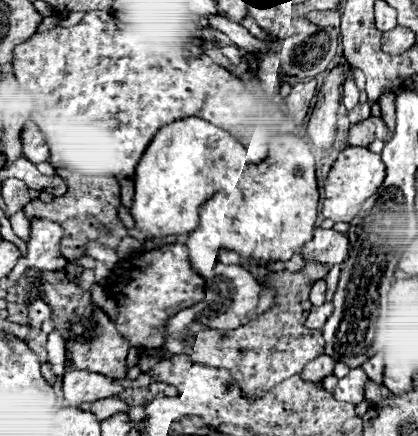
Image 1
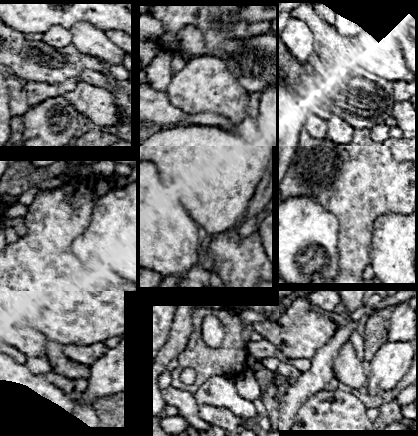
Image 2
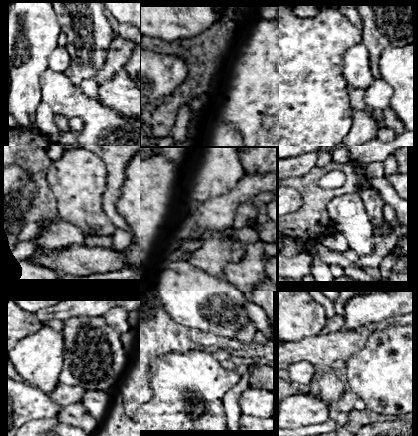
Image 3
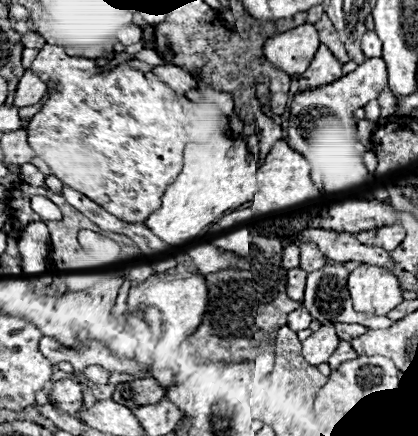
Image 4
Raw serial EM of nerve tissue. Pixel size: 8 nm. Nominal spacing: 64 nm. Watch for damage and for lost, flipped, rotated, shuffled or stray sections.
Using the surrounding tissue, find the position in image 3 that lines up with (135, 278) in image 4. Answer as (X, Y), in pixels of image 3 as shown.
(236, 277)

